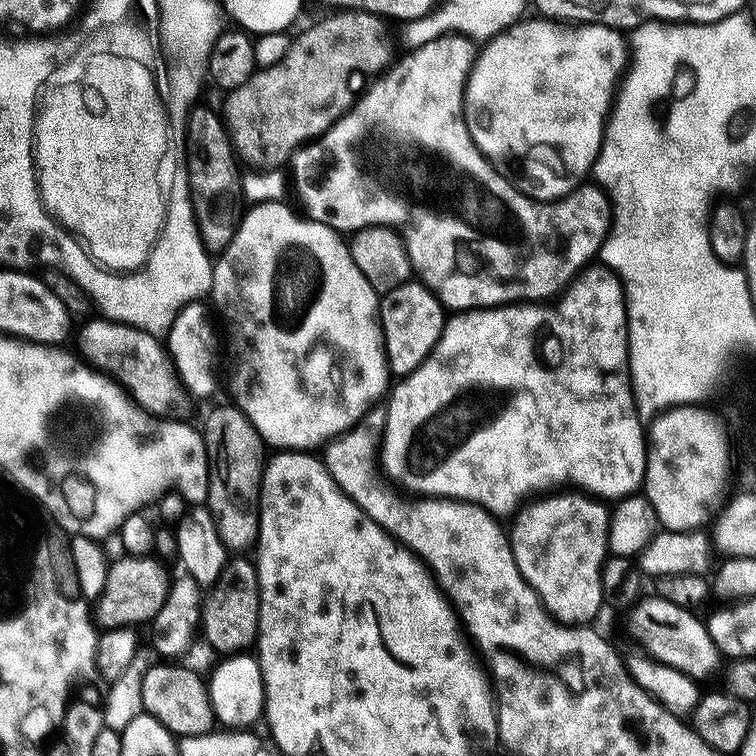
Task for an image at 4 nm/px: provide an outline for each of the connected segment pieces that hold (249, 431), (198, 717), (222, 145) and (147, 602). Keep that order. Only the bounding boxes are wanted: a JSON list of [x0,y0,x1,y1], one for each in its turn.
[[202,404,266,554],[142,662,217,737],[186,106,242,254],[94,554,170,629]]

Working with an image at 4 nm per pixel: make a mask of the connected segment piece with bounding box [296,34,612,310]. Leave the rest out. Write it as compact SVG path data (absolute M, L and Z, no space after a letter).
M445 34L425 44L417 44L411 50L413 52L409 56L402 57L400 61L397 59L387 71L377 75L373 79L376 81L361 96L358 96L344 115L337 116L335 124L330 125L328 131L315 141L316 149L309 154L309 162L332 163L332 168L326 169L325 172L300 172L296 176L296 188L300 191L300 200L304 203L305 210L308 211L305 212L307 219L322 222L341 234L351 234L359 228L368 227L369 224L382 224L386 228L397 229L400 239L404 241L404 249L408 251L408 261L412 263L413 273L418 277L419 283L425 284L448 310L495 308L501 304L536 302L541 298L553 297L591 261L588 260L591 256L595 257L599 253L600 245L608 236L612 223L612 210L604 189L599 186L591 186L592 188L581 186L575 188L568 196L545 202L534 200L519 187L515 188L499 172L501 169L480 153L464 120L464 87L468 84L468 75L472 73L472 66L476 63L477 45L467 36Z

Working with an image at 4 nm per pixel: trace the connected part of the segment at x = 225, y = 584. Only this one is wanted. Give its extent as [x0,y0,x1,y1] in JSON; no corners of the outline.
[202,558,260,654]

